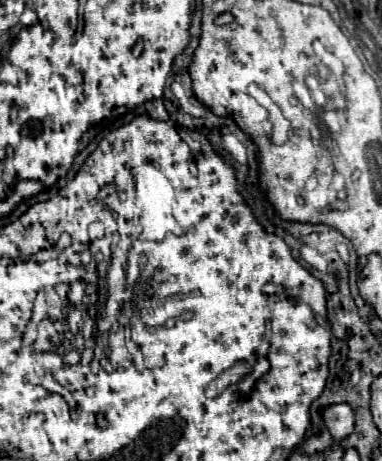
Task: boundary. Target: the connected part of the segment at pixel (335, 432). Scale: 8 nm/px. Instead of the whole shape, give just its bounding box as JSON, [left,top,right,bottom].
[323,403,353,441]

